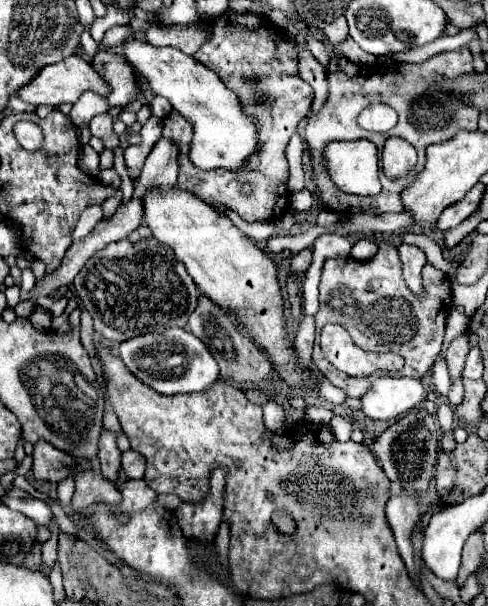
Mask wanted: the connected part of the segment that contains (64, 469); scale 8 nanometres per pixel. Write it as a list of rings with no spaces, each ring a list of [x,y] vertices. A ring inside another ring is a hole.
[[[41,440],[39,444],[35,444],[35,452],[33,452],[33,476],[37,480],[59,484],[69,476],[73,462],[75,462],[73,456]]]

